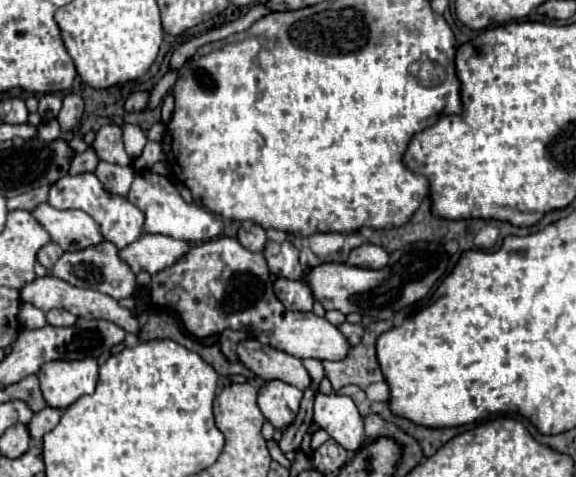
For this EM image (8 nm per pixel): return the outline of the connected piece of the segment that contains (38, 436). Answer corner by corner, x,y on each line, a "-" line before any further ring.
46,406
44,410
36,412
28,424
32,440
42,442
42,436
60,422
60,416
62,416
62,408
52,408
52,406

